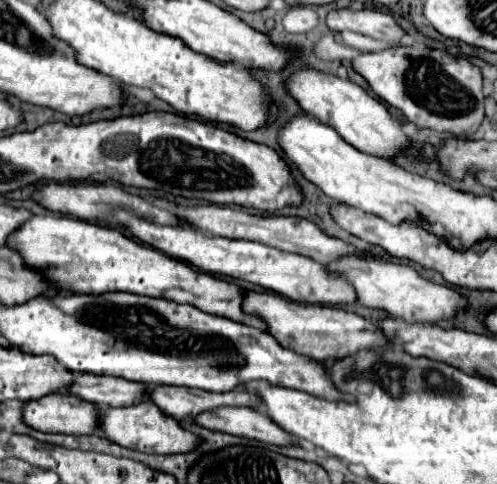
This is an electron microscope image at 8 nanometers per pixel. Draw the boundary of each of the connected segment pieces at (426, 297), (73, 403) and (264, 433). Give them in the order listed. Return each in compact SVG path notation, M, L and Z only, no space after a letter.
M341 256L325 266L335 276L343 276L355 288L357 302L369 308L385 310L389 316L397 316L409 322L431 322L437 324L455 316L459 308L465 306L465 300L449 286L441 286L421 278L409 264L405 262L385 262L369 256Z
M47 394L39 400L25 402L23 422L41 432L59 434L93 434L97 428L95 404L83 402L73 394Z
M223 406L205 410L199 416L195 416L193 422L209 430L245 436L267 444L279 444L279 446L295 444L289 434L281 432L281 428L277 428L277 424L273 424L273 420L265 416L265 412L247 406Z

